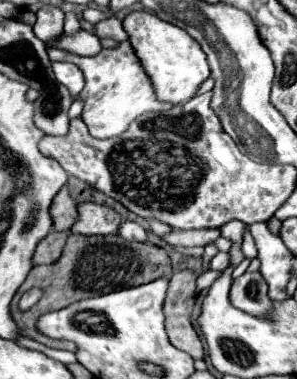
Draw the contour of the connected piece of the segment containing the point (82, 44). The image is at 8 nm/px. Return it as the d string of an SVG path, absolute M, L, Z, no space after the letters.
M80 31L74 37L62 35L62 39L58 39L58 43L52 43L52 47L62 47L66 51L74 51L76 55L88 55L88 57L94 57L102 51L100 39L88 31Z

